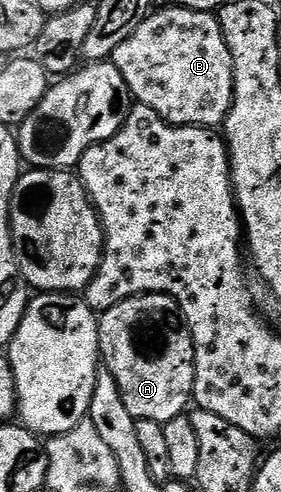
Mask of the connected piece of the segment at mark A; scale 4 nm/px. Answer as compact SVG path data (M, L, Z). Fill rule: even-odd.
M161 292L131 296L118 302L110 310L100 312L98 323L103 367L114 374L114 382L118 382L118 390L122 390L122 402L126 402L126 410L130 410L132 417L137 421L149 420L165 424L176 416L185 415L187 408L184 407L192 400L196 359L192 335L180 314L178 302Z

